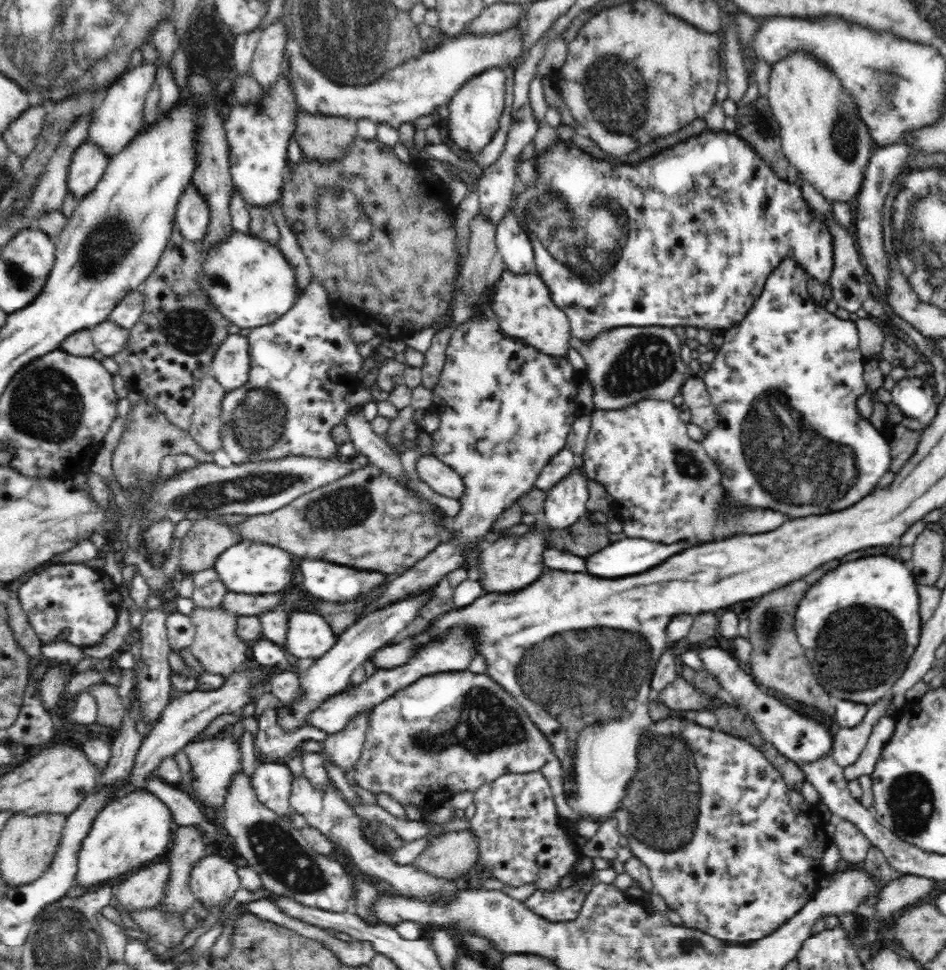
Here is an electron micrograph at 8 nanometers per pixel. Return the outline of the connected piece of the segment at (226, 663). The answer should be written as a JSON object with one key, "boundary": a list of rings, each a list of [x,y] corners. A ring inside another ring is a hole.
{"boundary":[[[224,605],[217,608],[195,606],[192,610],[191,620],[196,630],[191,645],[192,654],[204,665],[208,673],[227,677],[247,660],[251,644],[242,640],[236,633],[238,618],[240,616],[228,613]]]}

